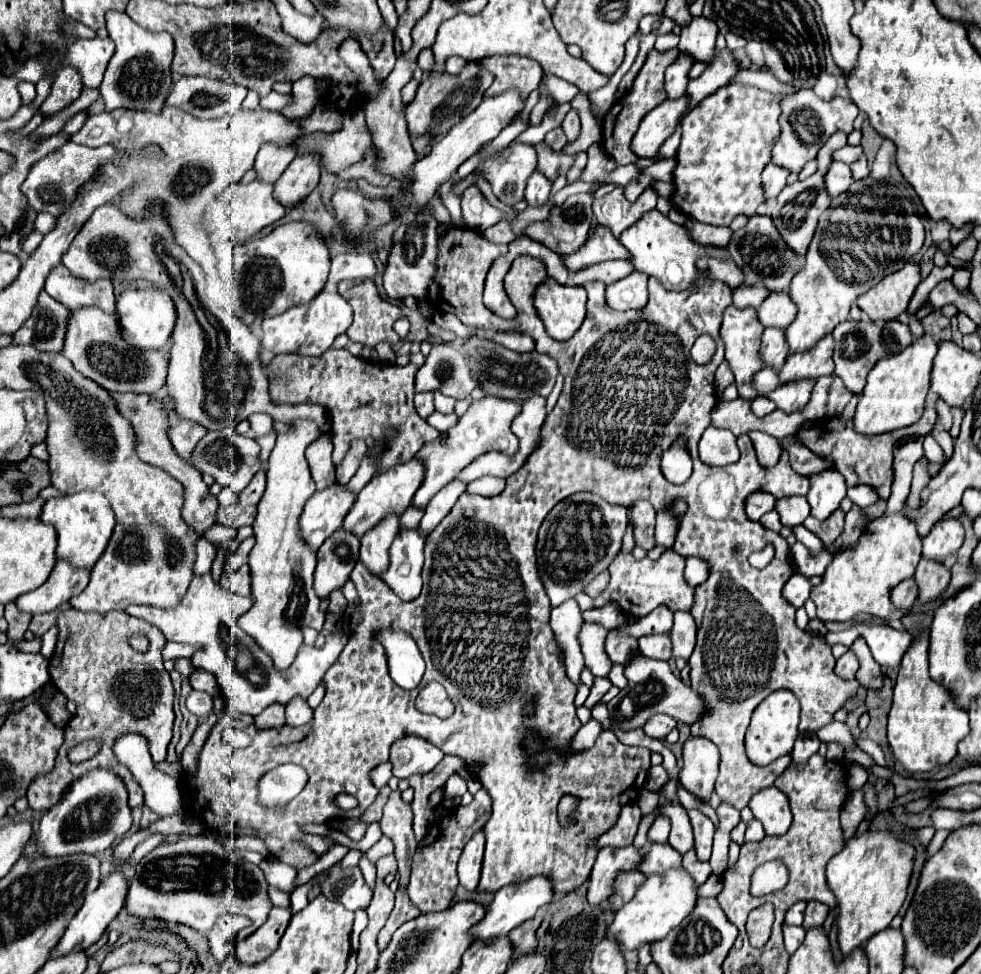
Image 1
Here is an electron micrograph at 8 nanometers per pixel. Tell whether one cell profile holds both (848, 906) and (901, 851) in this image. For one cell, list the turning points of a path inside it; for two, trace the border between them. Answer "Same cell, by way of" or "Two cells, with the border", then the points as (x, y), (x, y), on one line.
Same cell, by way of (871, 878)

